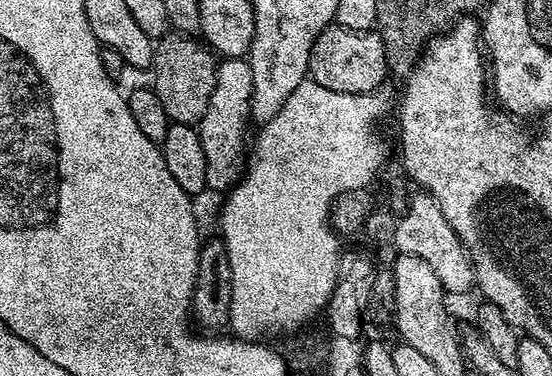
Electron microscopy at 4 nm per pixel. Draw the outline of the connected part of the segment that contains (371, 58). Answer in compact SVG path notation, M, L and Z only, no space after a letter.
M337 22L325 28L310 51L309 79L340 94L377 92L388 77L386 47L377 31L357 32L342 28Z

